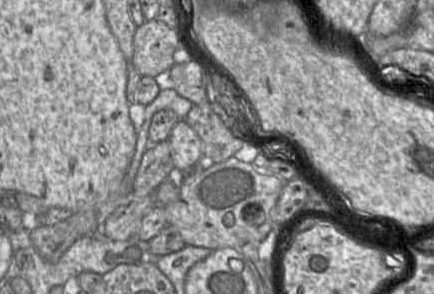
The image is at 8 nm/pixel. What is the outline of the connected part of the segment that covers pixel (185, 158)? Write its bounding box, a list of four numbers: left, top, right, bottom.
[168,120,202,171]

